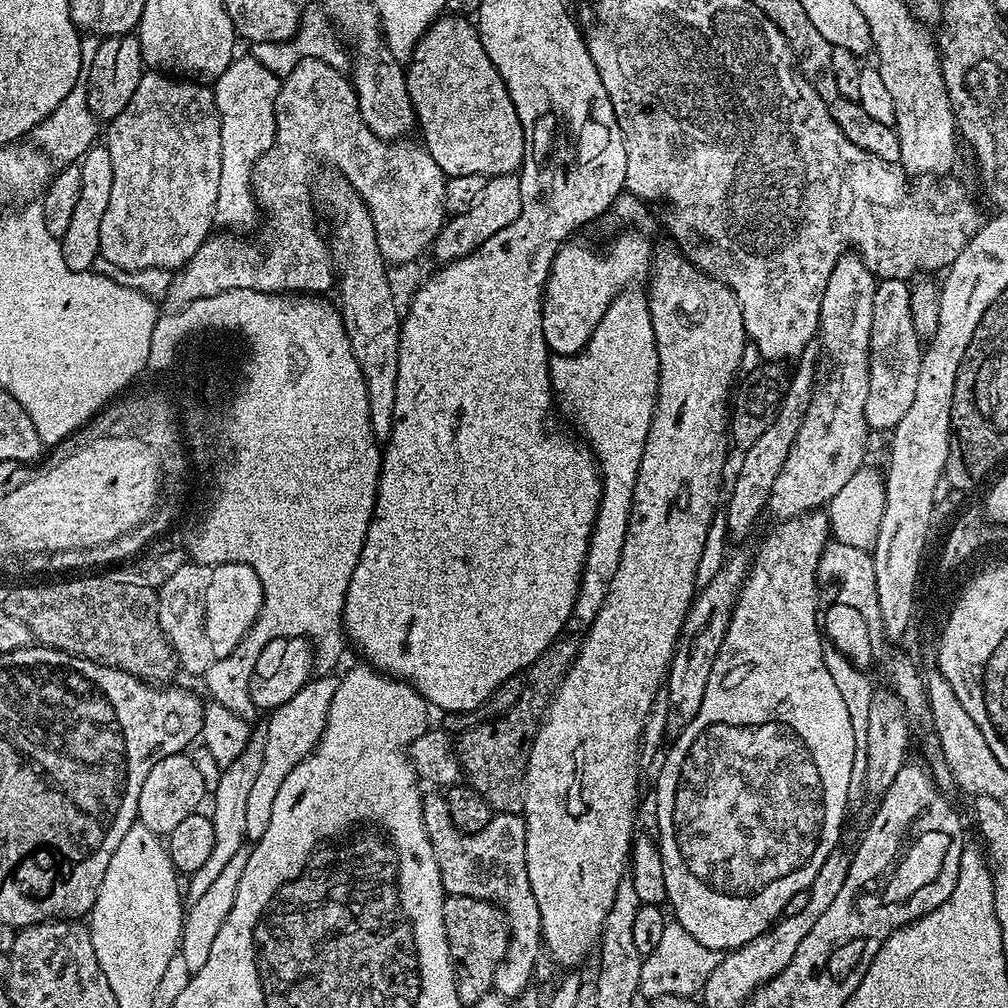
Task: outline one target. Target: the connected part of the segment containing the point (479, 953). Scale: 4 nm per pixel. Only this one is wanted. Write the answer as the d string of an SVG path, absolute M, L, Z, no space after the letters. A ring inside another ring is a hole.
M445 895L442 914L458 998L465 1006L471 1006L493 991L494 974L508 949L508 920L503 910L495 908L489 900L465 896Z

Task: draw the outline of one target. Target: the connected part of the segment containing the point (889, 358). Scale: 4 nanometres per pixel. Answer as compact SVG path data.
M880 280L876 285L876 297L874 298L874 318L872 319L872 333L870 334L870 390L866 394L866 422L869 429L885 428L891 430L896 427L898 422L902 422L902 414L906 414L906 410L910 410L910 402L914 402L914 390L918 390L918 370L920 369L920 361L922 359L922 340L914 330L914 320L912 311L910 310L910 298L912 297L912 289L909 281L906 280Z

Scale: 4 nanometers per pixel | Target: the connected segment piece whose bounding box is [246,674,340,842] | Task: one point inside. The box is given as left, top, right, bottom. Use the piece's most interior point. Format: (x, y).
(294, 729)

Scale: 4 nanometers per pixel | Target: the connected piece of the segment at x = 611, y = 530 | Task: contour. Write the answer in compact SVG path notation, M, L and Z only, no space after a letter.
M625 290L612 299L612 304L606 310L602 322L598 322L583 352L576 356L553 355L548 362L552 391L558 394L559 407L561 404L562 407L568 408L570 415L576 416L576 424L581 432L579 435L592 449L592 455L596 458L602 477L600 509L588 543L588 563L584 566L580 589L576 595L576 605L572 611L571 623L577 624L580 630L587 629L588 625L594 622L604 595L608 593L608 582L614 578L616 559L622 558L620 538L622 538L622 532L626 532L626 526L630 522L638 466L642 462L642 450L646 446L646 434L650 430L649 420L656 409L660 363L654 342L654 326L650 318L647 295L643 291L636 291L640 290Z

